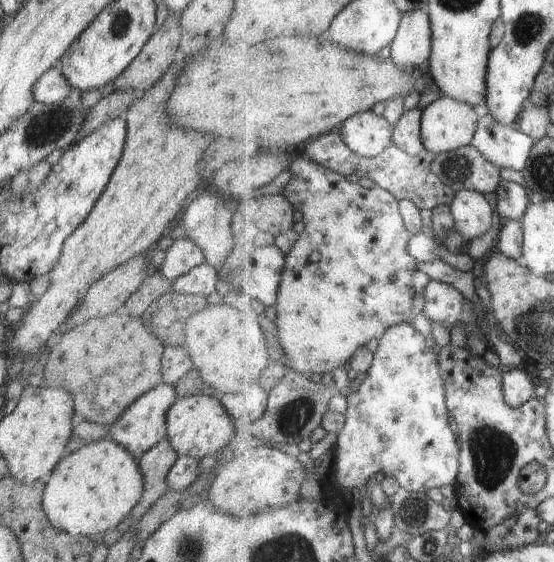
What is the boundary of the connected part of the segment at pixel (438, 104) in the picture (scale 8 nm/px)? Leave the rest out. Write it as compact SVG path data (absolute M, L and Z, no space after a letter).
M447 95L432 101L425 106L422 122L426 148L441 154L469 146L482 113L468 102Z

